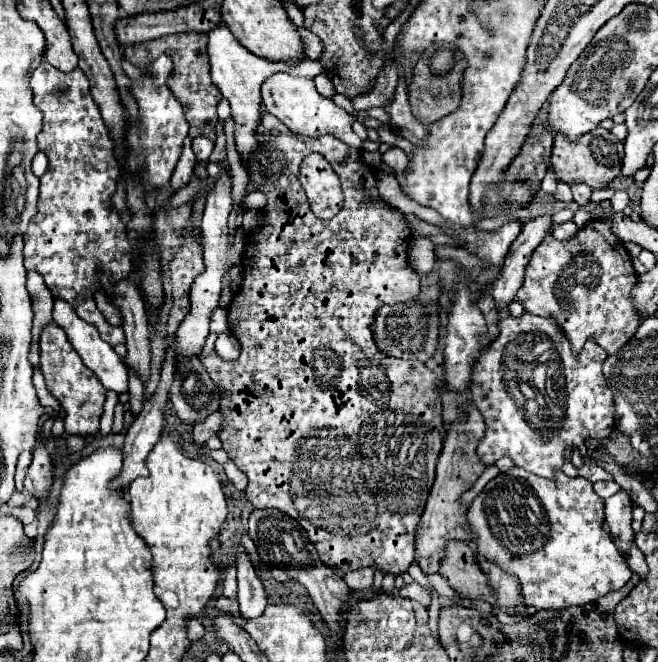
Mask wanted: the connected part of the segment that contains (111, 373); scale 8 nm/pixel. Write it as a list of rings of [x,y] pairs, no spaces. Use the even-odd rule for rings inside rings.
[[[59,298],[53,300],[53,320],[55,320],[57,326],[61,326],[61,328],[65,330],[69,342],[73,344],[73,348],[75,348],[77,354],[81,356],[83,364],[85,364],[89,370],[93,370],[93,374],[99,378],[99,382],[101,382],[107,390],[113,390],[113,392],[117,392],[117,394],[129,392],[129,388],[127,388],[129,372],[127,372],[127,366],[123,364],[123,360],[115,354],[115,350],[113,350],[107,342],[101,340],[101,336],[97,334],[97,330],[95,330],[91,324],[87,324],[85,320],[81,320],[81,318],[75,314],[75,310],[73,310],[65,300],[59,300]]]

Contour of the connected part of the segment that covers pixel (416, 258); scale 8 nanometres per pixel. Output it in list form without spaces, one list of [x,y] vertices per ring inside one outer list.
[[[417,236],[409,248],[409,266],[419,276],[423,276],[433,270],[433,264],[435,264],[435,244],[425,236]]]

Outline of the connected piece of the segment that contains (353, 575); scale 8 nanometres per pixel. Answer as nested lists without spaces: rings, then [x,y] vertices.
[[[361,568],[349,572],[349,586],[351,590],[369,590],[373,584],[373,568]]]

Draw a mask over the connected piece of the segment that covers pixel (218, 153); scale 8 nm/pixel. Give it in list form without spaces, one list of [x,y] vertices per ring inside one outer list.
[[[220,121],[217,122],[216,134],[217,140],[215,141],[215,147],[209,158],[209,162],[219,163],[220,161],[225,161],[226,168],[228,169],[228,171],[230,171],[230,166],[227,160],[226,137],[223,131],[223,125]]]

